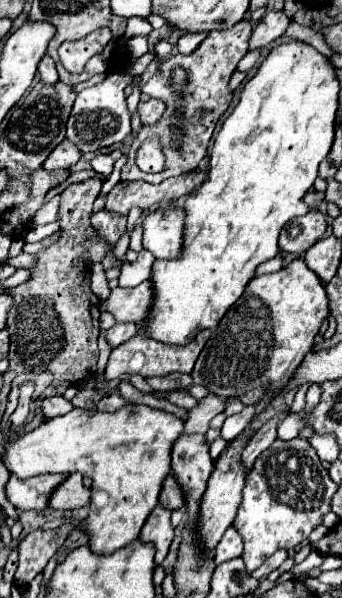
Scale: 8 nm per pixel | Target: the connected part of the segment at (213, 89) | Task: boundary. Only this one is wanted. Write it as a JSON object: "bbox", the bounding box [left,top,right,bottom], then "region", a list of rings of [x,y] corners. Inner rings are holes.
{"bbox":[121,20,251,182],"region":[[[243,20],[239,24],[235,24],[233,28],[227,30],[215,30],[209,32],[209,36],[201,42],[201,46],[191,52],[191,54],[175,54],[173,58],[163,62],[163,74],[155,74],[151,76],[151,80],[141,88],[141,92],[149,94],[155,100],[165,100],[167,104],[167,112],[163,114],[163,118],[159,120],[159,124],[155,126],[143,126],[141,132],[137,134],[137,138],[131,143],[131,150],[129,150],[129,160],[121,170],[121,180],[147,180],[147,182],[161,182],[167,180],[171,176],[179,176],[183,172],[195,170],[199,166],[199,162],[205,158],[207,154],[207,146],[211,140],[211,134],[215,130],[217,120],[221,118],[221,114],[229,108],[231,104],[231,92],[227,90],[229,78],[237,68],[237,62],[247,54],[249,50],[249,38],[251,38],[251,24],[249,20]],[[173,66],[183,66],[189,72],[189,84],[185,88],[185,98],[183,98],[183,130],[185,130],[185,142],[181,148],[173,150],[171,144],[163,146],[163,152],[167,154],[167,166],[163,172],[159,174],[145,174],[135,166],[135,154],[137,150],[149,138],[149,136],[157,136],[161,142],[167,138],[169,134],[169,118],[171,118],[171,90],[169,90],[169,72]]]}

